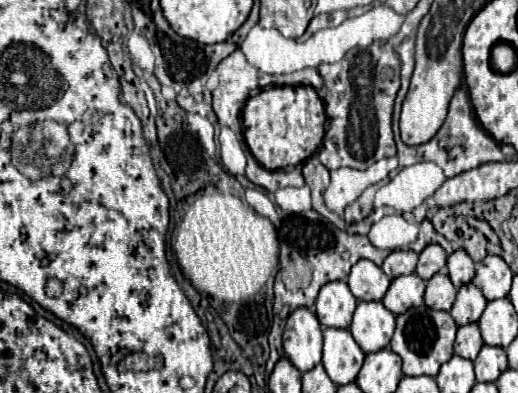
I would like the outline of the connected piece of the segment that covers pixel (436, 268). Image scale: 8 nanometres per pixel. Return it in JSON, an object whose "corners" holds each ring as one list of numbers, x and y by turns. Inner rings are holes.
{"corners":[[428,244,422,252,420,252,420,260,416,266,416,274,424,280,430,280,432,274,440,272,446,268,446,252,440,244]]}

